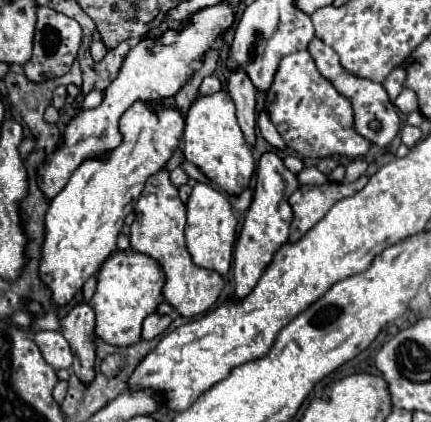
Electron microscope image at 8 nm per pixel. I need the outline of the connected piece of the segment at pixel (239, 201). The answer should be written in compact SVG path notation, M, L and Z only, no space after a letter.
M244 190L244 192L242 192L242 194L238 194L238 196L228 194L228 198L230 198L230 202L232 202L232 208L234 208L234 210L246 212L246 210L248 210L248 206L250 206L250 202L252 202L252 192L250 192L250 190Z

